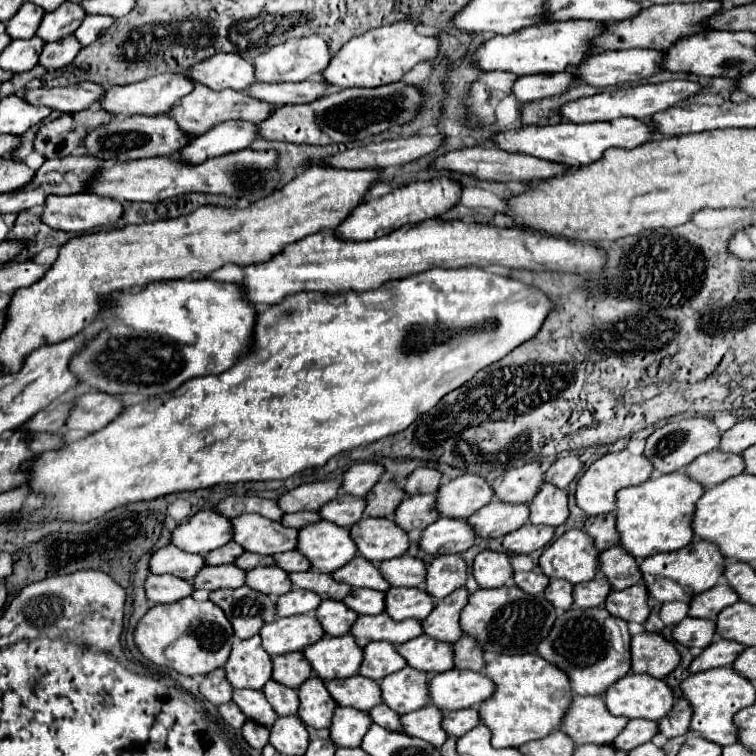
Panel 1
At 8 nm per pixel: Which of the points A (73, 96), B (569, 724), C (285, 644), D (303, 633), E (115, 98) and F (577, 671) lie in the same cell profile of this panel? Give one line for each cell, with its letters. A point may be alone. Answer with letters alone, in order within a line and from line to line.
A
B
C D
E
F

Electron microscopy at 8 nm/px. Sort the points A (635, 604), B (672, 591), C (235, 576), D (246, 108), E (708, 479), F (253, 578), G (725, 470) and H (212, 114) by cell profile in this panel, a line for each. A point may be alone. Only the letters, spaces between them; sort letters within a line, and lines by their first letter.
A
B
C
D H
E G
F

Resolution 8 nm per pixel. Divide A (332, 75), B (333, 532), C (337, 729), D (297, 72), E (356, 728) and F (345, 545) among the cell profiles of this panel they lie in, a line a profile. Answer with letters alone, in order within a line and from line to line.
A
B F
C E
D

